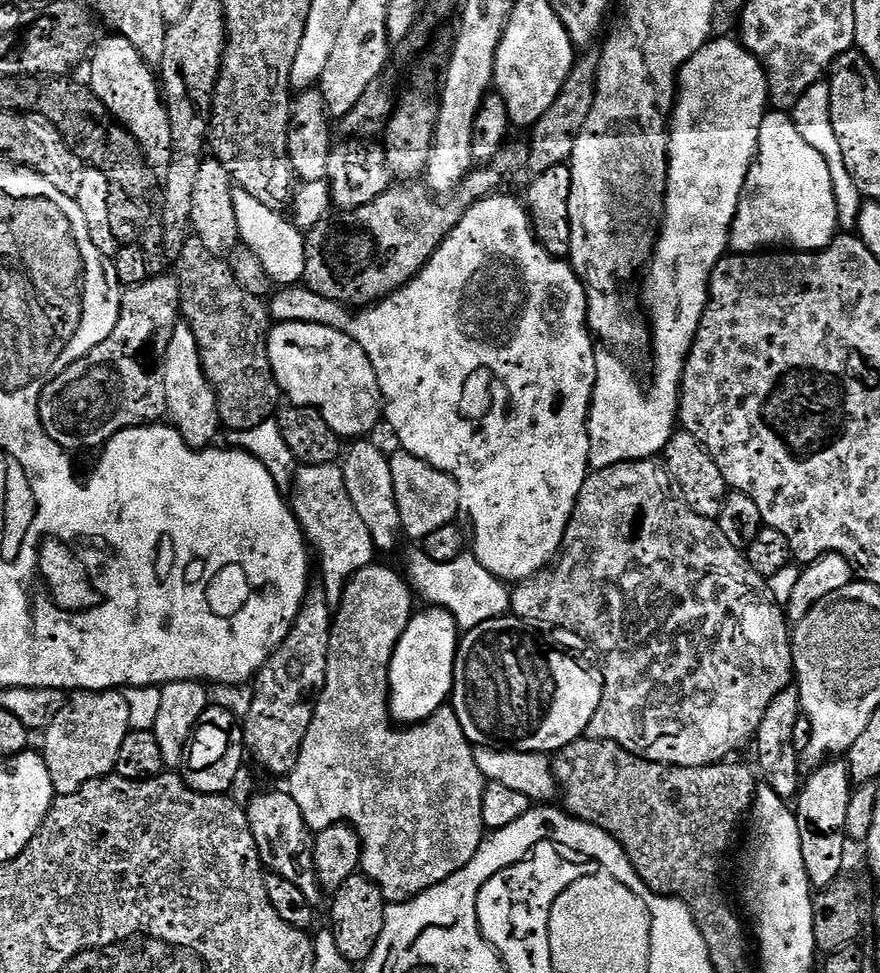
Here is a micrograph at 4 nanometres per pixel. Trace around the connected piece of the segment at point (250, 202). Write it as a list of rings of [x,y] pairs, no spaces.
[[[236,188],[232,197],[234,214],[238,217],[240,239],[243,244],[250,246],[250,250],[254,250],[254,254],[258,254],[258,259],[262,262],[262,266],[266,266],[266,274],[270,274],[273,285],[299,285],[306,270],[305,233],[297,228],[287,215],[270,206],[262,206],[262,202],[258,202],[254,194],[246,194],[246,190]]]

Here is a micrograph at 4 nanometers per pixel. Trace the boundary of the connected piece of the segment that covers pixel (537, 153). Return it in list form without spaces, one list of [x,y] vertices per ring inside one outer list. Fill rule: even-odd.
[[[581,55],[572,65],[566,82],[562,82],[562,90],[558,90],[558,98],[554,98],[550,110],[546,110],[546,114],[542,114],[542,118],[538,118],[538,122],[531,125],[532,137],[528,140],[528,168],[532,176],[542,174],[542,170],[550,170],[550,166],[568,164],[571,161],[574,142],[582,126],[586,126],[586,118],[594,104],[597,63],[595,55]]]

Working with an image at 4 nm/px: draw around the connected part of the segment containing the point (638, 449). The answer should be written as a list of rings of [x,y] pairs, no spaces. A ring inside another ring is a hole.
[[[713,39],[680,70],[668,129],[668,189],[664,195],[664,218],[660,222],[656,250],[646,268],[648,277],[644,280],[644,304],[652,315],[650,340],[654,348],[656,344],[656,377],[652,380],[652,389],[644,393],[639,382],[616,357],[619,355],[608,350],[597,351],[596,381],[592,387],[592,405],[588,407],[589,469],[659,457],[672,433],[677,431],[684,363],[688,361],[688,352],[696,340],[696,332],[708,305],[708,283],[714,266],[729,251],[728,235],[748,171],[756,157],[764,113],[769,108],[768,73],[760,59],[747,52],[739,39]]]

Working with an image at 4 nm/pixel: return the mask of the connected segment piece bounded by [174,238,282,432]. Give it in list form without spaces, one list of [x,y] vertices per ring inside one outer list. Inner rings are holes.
[[[195,238],[186,240],[181,257],[174,264],[174,275],[180,283],[182,320],[193,331],[194,338],[197,340],[197,348],[200,351],[205,378],[216,392],[219,423],[230,432],[256,428],[258,424],[262,424],[277,411],[276,399],[281,399],[282,396],[280,387],[276,385],[266,351],[270,331],[269,305],[261,297],[246,294],[246,290],[238,286],[227,259],[210,254],[210,250],[206,250],[206,246],[202,246],[202,242]]]

